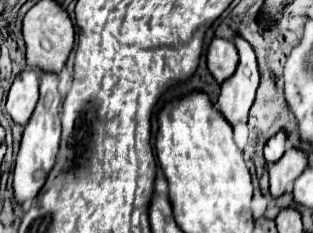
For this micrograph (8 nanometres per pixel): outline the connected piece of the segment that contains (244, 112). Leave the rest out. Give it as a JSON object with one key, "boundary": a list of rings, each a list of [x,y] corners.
{"boundary":[[[236,37],[234,45],[240,53],[240,65],[236,73],[222,83],[222,93],[216,103],[222,117],[228,119],[232,127],[248,119],[248,111],[254,103],[254,93],[260,81],[254,49],[242,37]]]}

